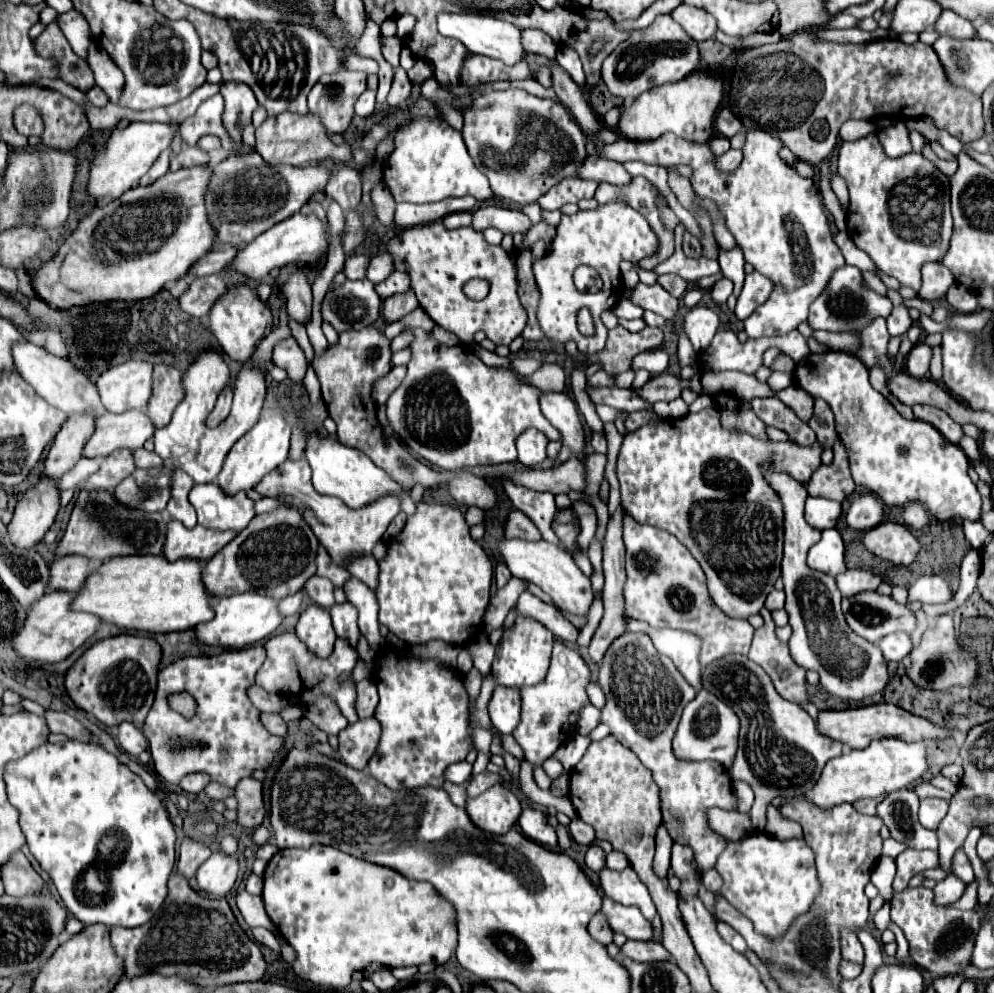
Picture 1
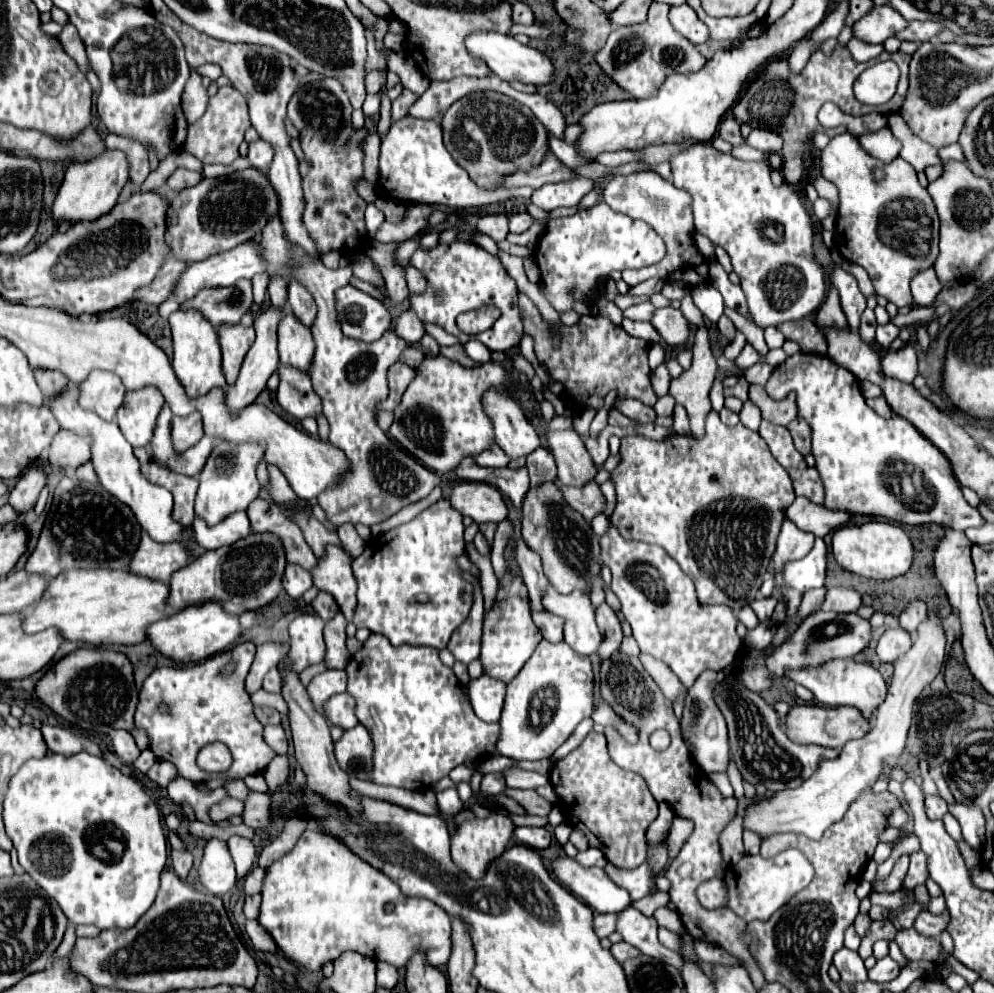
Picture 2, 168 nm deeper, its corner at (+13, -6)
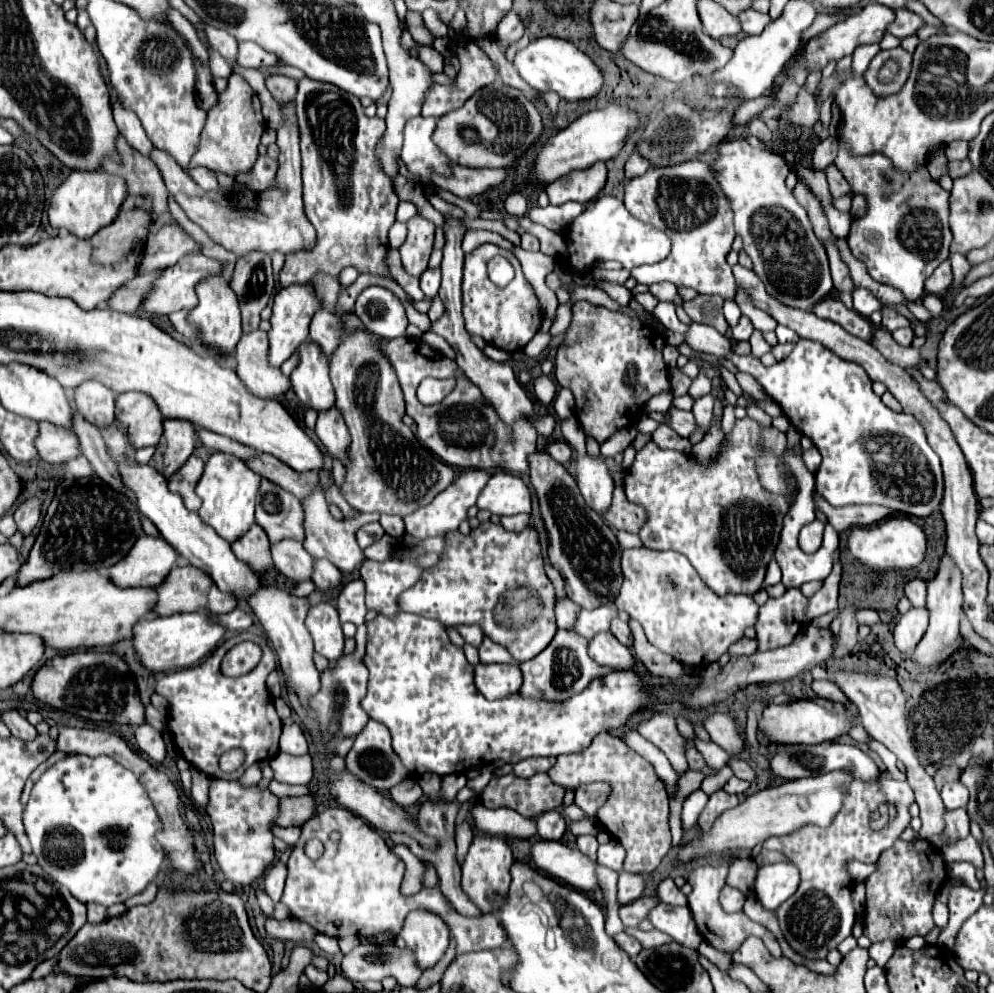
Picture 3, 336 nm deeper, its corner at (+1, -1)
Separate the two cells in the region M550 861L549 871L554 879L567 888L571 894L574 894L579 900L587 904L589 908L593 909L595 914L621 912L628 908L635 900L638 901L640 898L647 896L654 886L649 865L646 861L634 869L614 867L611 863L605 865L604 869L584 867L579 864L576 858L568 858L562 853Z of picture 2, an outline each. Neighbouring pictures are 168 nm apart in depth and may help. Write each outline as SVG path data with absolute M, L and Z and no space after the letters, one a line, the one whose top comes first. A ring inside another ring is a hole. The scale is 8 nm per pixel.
M562 854L550 860L549 871L594 913L618 913L631 905L629 893L607 876L605 869L584 867L576 858Z
M646 861L634 869L614 867L611 863L605 865L604 869L612 882L616 882L617 886L623 888L626 893L629 893L631 903L647 896L654 886L649 865Z

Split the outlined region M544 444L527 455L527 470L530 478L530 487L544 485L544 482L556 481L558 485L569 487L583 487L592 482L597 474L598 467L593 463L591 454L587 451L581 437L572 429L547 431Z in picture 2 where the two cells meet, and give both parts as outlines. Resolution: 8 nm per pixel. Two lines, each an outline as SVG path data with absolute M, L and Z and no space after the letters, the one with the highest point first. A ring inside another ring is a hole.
M548 430L544 442L555 458L558 485L583 487L593 481L598 467L575 430Z
M542 444L527 455L527 470L530 478L530 487L544 485L544 482L556 481L558 469L553 453L547 444Z

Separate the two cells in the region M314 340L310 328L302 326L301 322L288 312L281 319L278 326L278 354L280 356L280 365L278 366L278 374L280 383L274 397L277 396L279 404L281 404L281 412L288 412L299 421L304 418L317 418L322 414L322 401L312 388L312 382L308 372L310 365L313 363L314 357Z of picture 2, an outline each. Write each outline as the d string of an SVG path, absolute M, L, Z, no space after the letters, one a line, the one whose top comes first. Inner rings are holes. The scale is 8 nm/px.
M288 312L281 319L278 326L278 354L280 356L280 365L291 366L300 370L301 373L308 375L310 372L310 365L313 363L314 357L314 340L310 328L302 326L301 322Z
M279 365L280 383L274 397L281 404L281 412L288 412L299 421L317 418L322 414L322 401L312 388L310 376L291 366Z

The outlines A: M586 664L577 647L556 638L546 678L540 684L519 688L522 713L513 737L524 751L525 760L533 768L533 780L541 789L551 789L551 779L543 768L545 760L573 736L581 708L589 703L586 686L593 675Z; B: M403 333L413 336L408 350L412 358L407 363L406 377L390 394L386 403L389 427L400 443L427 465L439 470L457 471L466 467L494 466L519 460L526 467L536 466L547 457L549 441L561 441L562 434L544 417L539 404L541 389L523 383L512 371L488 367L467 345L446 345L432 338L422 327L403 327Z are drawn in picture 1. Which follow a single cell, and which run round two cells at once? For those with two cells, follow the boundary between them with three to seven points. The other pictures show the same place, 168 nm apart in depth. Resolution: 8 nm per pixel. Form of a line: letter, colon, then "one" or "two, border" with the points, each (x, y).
A: one
B: two, border (549, 440), (536, 427), (528, 427), (515, 440), (514, 448), (517, 459)

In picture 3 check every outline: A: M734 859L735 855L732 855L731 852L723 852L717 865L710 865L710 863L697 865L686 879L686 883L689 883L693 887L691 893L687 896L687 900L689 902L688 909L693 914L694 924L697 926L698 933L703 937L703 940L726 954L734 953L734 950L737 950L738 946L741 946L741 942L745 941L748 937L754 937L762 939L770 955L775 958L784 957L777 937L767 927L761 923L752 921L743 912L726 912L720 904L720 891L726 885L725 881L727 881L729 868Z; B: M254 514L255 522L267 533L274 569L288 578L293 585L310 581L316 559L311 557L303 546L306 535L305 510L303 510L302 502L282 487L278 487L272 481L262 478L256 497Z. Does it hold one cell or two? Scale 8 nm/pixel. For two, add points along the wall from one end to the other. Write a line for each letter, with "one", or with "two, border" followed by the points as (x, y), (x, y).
A: one
B: two, border (302, 543), (299, 540), (284, 539), (270, 545)

